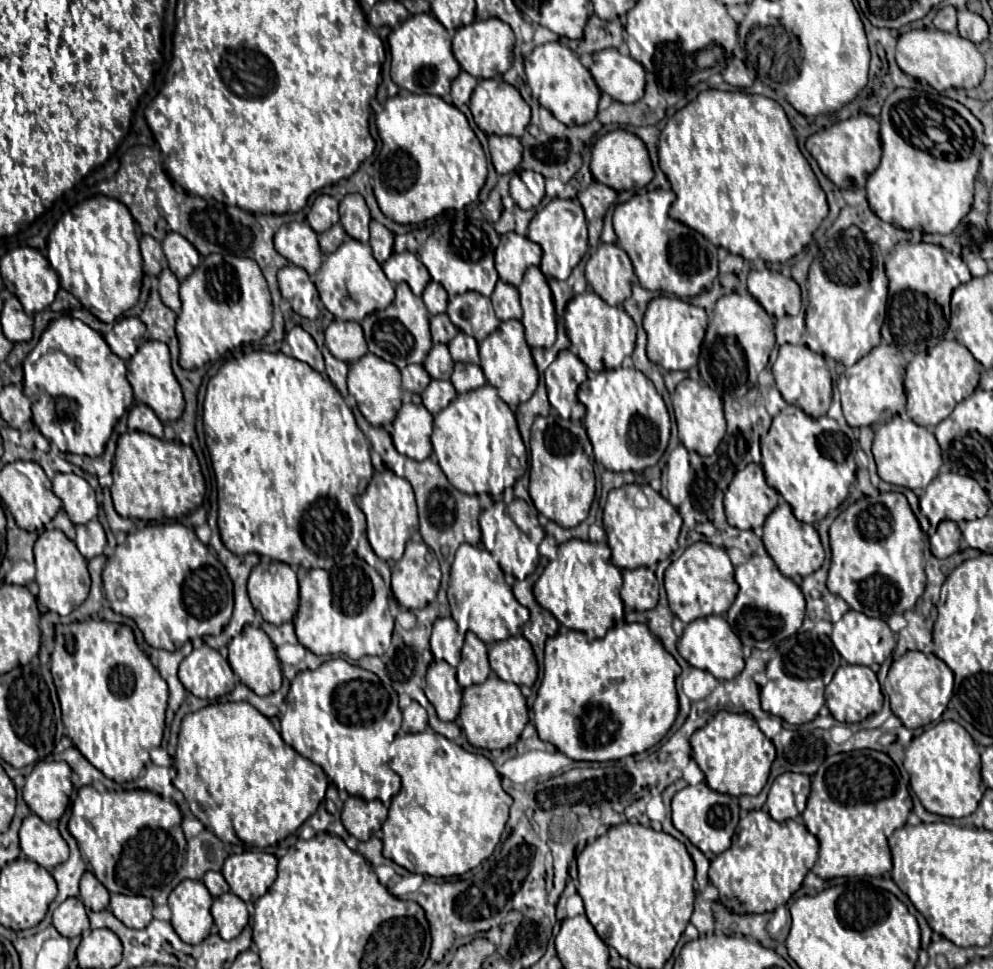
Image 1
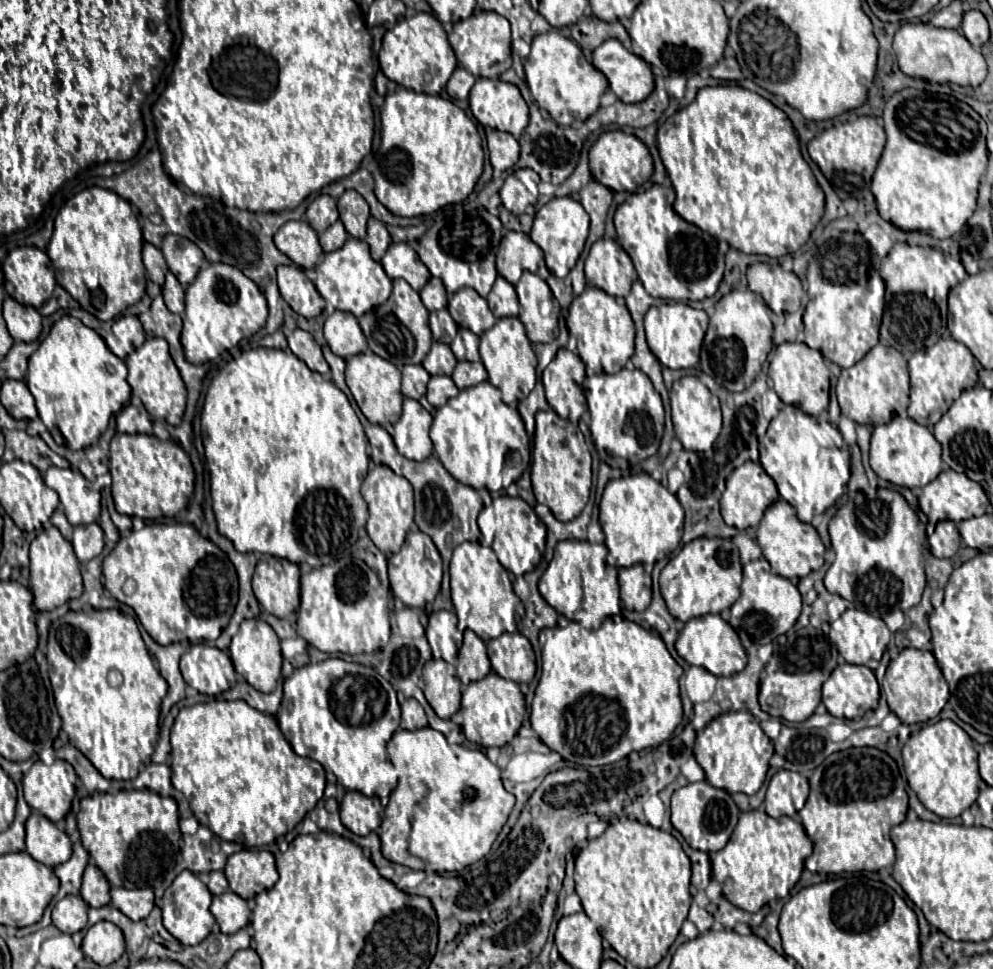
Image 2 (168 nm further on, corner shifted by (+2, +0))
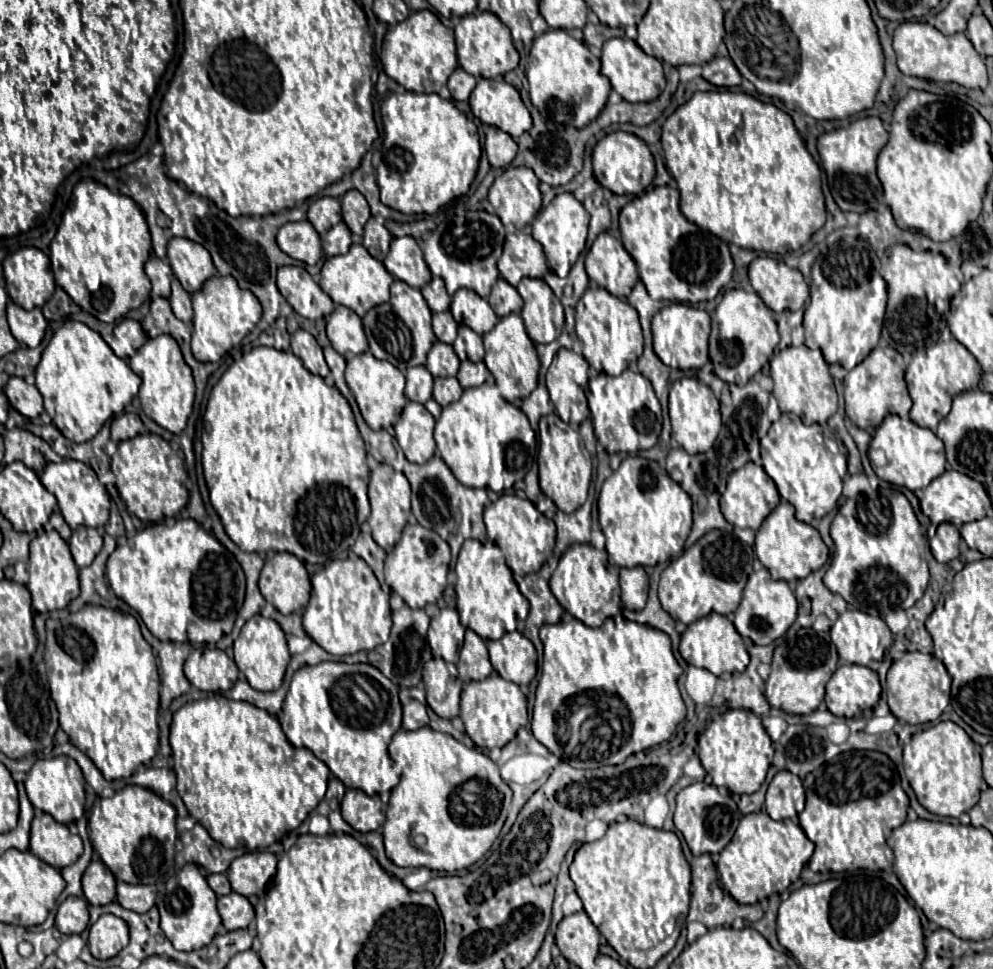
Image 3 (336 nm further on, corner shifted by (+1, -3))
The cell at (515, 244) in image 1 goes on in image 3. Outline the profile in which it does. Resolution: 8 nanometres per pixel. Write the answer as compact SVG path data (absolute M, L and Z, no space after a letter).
M518 230L506 234L504 252L498 260L498 270L506 282L518 286L518 282L524 276L544 278L548 266L546 266L546 256L542 246L530 234Z

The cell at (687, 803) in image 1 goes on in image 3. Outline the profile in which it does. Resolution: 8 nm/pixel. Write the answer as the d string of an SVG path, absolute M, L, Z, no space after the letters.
M694 782L678 792L676 810L674 810L674 826L682 832L686 844L690 846L694 856L700 854L718 854L730 842L742 814L728 792L720 792L714 784Z

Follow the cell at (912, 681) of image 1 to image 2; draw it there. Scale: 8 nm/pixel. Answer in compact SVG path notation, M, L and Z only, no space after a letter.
M903 649L897 659L893 659L885 673L885 685L889 689L887 703L889 709L895 711L895 715L903 723L923 723L929 719L935 719L943 705L949 699L949 687L947 681L933 657L931 651L919 651L919 649Z

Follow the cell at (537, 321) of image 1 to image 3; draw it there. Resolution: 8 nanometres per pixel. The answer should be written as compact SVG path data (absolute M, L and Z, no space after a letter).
M522 278L516 290L524 300L520 316L530 340L534 344L548 344L556 340L563 329L565 316L561 301L550 286L538 278Z

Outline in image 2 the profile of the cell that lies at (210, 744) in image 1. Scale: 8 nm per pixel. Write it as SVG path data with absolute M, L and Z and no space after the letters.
M214 698L183 707L171 727L171 747L171 781L175 789L187 797L197 821L223 841L233 841L243 847L269 845L277 837L293 831L324 795L327 780L321 763L299 757L285 741L275 717L245 705L245 701Z

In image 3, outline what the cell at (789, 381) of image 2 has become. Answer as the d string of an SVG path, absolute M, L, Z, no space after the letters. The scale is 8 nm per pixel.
M788 346L778 350L770 360L770 376L774 380L772 394L776 396L782 412L794 412L804 424L824 424L838 408L838 398L834 390L828 364L820 350L810 350L808 346Z

